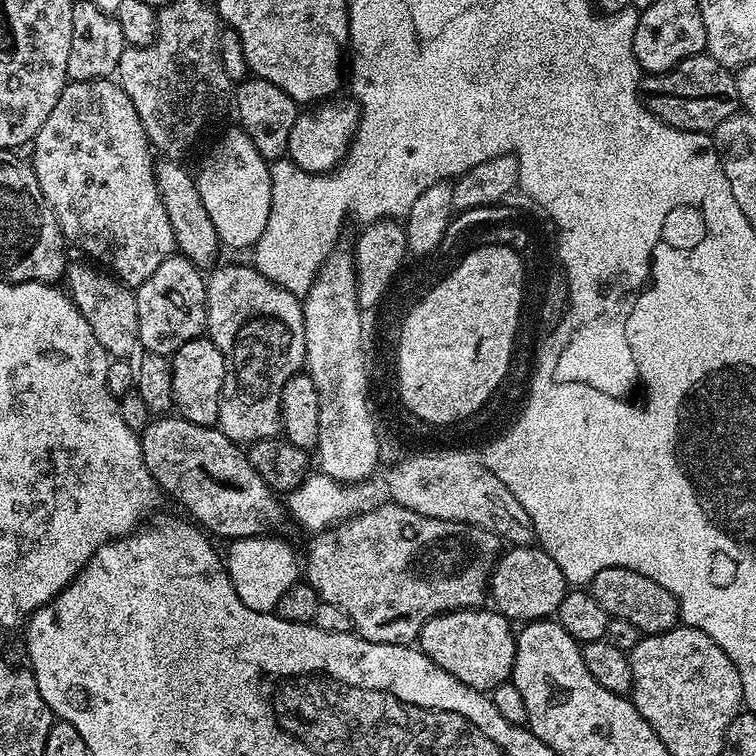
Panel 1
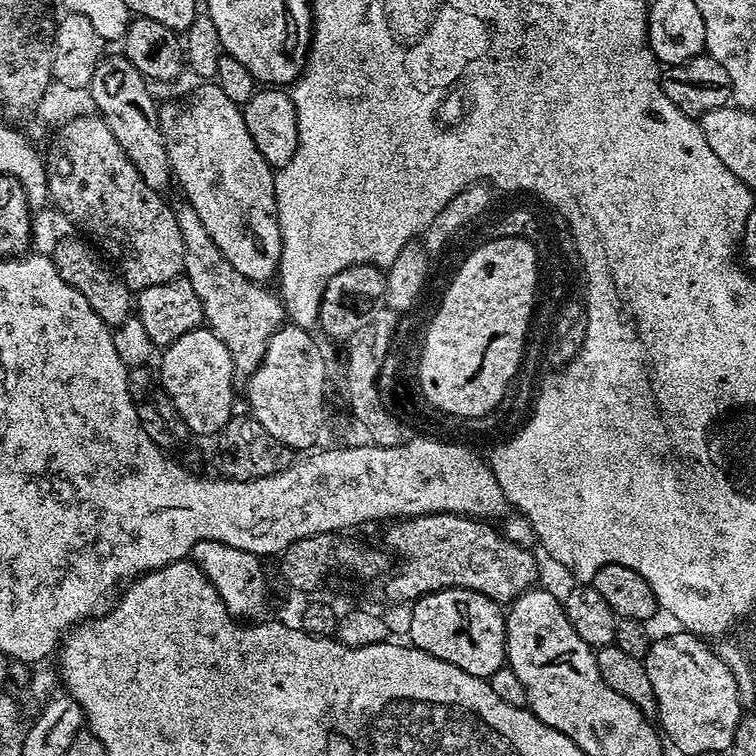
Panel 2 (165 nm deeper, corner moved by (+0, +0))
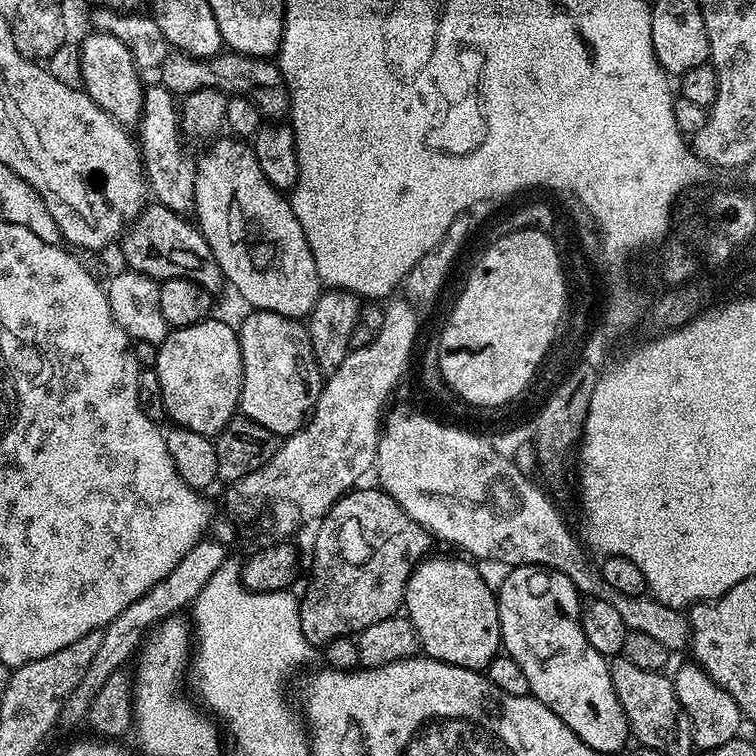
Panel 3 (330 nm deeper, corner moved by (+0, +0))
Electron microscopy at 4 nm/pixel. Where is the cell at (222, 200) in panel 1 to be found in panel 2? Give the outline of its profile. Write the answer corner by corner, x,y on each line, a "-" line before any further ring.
204,82
188,96
185,104
159,105
160,129
164,135
164,145
170,158
172,175
175,183
184,191
183,199
198,210
198,218
202,218
202,226
214,238
218,250
248,280
268,282
280,270
282,258
282,234
276,209
276,177
274,170
258,154
258,146
254,146
254,138
250,138
250,130
246,130
244,113
241,105
230,102
226,94
214,82

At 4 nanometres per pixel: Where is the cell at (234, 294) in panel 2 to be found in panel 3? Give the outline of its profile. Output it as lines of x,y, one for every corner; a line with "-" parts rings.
159,82
150,83
144,90
144,109
138,125
138,147
144,161
144,178
151,199
181,214
188,214
196,206
196,170
193,161
188,161
180,145
182,133
178,119
178,100

